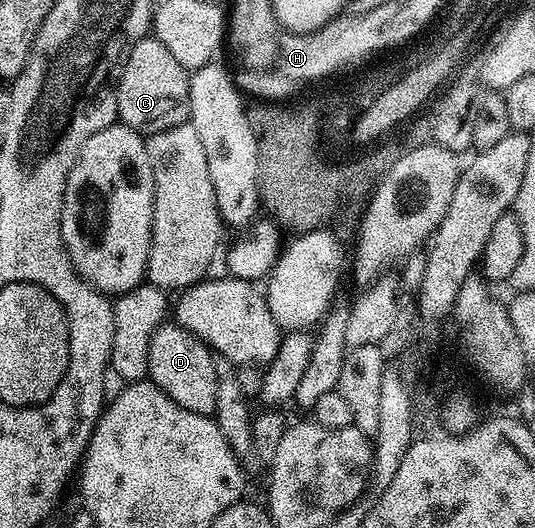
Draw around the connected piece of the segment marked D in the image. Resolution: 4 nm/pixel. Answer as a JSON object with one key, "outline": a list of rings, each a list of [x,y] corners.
{"outline":[[[166,321],[155,329],[148,345],[148,379],[184,409],[213,416],[216,409],[216,369],[209,347],[177,322]]]}

